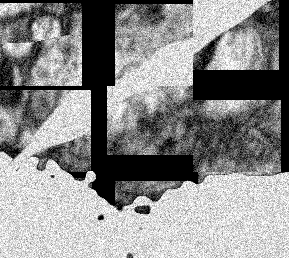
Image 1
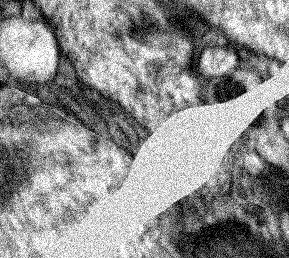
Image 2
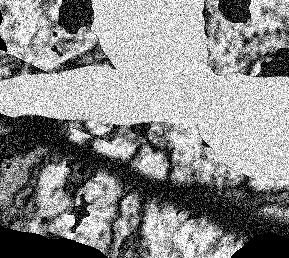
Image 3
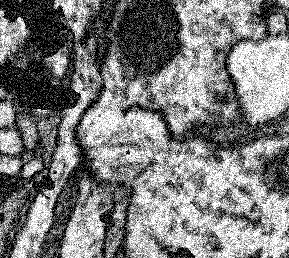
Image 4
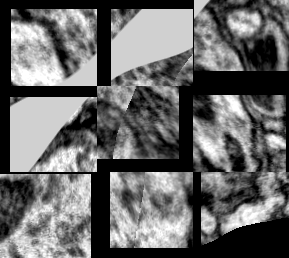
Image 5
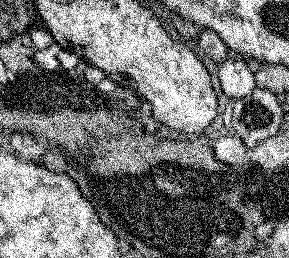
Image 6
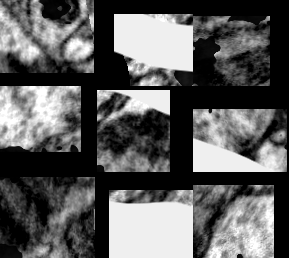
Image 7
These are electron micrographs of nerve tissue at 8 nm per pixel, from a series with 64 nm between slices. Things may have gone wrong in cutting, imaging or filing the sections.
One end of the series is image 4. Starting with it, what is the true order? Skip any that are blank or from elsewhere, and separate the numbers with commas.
4, 3, 5, 2, 1, 7, 6

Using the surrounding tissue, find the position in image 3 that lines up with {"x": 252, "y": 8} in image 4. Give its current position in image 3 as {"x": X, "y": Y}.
{"x": 288, "y": 27}

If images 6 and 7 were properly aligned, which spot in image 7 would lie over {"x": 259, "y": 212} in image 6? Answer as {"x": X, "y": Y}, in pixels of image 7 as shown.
{"x": 54, "y": 227}

